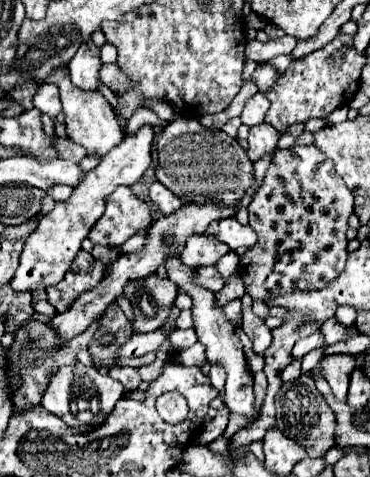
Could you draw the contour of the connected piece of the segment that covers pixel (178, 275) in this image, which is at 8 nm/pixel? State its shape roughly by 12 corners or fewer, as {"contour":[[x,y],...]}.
{"contour":[[168,258],[170,282],[194,298],[194,330],[208,362],[226,370],[230,412],[258,412],[240,338],[214,292],[190,282],[192,268]]}

